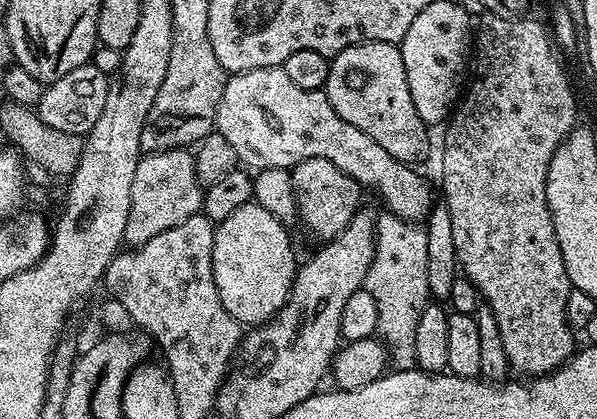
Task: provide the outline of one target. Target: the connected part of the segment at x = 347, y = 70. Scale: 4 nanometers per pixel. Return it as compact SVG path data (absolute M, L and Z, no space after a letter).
M370 40L367 44L354 44L338 52L330 65L325 91L333 110L337 110L345 122L353 122L357 130L365 130L373 142L378 142L385 150L389 150L389 154L393 154L393 158L402 164L418 165L418 160L427 152L429 128L417 114L417 106L413 106L413 94L409 94L409 82L405 78L405 62L398 47L376 40Z

